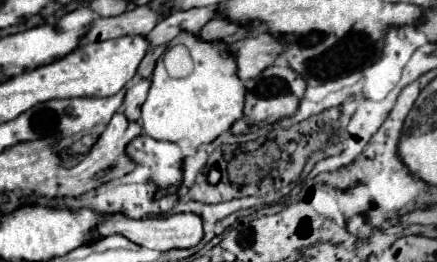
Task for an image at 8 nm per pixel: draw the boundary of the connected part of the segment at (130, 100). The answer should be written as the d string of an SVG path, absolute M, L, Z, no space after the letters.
M135 80L133 86L125 92L123 98L123 108L125 108L125 118L129 118L131 122L139 120L139 108L147 98L147 90L149 90L149 80Z

